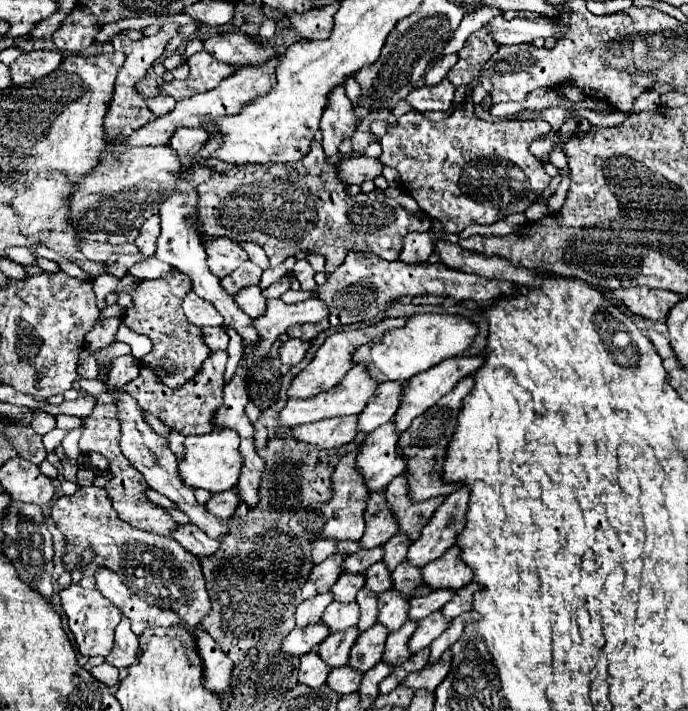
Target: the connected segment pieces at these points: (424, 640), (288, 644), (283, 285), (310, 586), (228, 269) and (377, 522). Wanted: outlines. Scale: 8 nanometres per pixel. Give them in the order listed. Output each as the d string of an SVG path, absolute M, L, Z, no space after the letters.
M435 612L427 618L423 618L423 622L417 624L415 634L409 638L409 652L417 654L419 650L427 648L451 622L447 618L441 616L441 612Z
M315 624L315 626L305 626L305 628L293 628L283 644L281 644L281 652L287 654L287 656L303 656L307 652L313 652L321 642L323 638L327 638L329 630L327 626L321 626Z
M287 276L279 278L275 284L271 284L269 288L265 288L261 294L263 294L265 300L271 300L271 298L279 298L285 290L289 290L289 280L287 280Z
M333 554L325 562L313 566L307 582L303 584L303 600L313 598L315 594L327 592L335 584L335 580L339 578L339 574L341 574L341 562L343 560L345 560L343 554Z
M199 218L195 220L195 230L207 252L209 268L213 270L217 278L225 278L227 274L237 270L247 260L247 254L239 248L237 242L231 242L229 238L205 238L205 234L201 234Z
M373 492L369 500L375 500L375 510L365 510L365 532L359 540L361 548L383 546L397 532L397 522L383 500L383 492Z

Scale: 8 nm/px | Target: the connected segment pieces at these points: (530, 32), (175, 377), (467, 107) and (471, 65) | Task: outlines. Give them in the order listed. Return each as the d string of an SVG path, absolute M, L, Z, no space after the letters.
M499 14L491 22L487 22L485 28L491 30L491 36L499 44L521 44L521 42L533 42L535 38L549 38L553 34L555 38L559 38L563 34L561 24L545 16L539 16L537 20L525 20L525 18L505 20Z
M175 272L157 280L141 280L141 284L137 284L135 292L131 294L135 306L127 308L123 316L125 326L129 326L137 334L151 338L153 350L145 358L141 358L141 364L149 366L165 386L183 386L185 382L195 378L195 374L211 354L211 350L201 340L201 330L189 324L183 314L181 302L189 290L191 280L183 276L183 272Z
M473 100L463 102L451 116L443 118L441 122L425 120L419 112L411 110L399 118L397 126L387 128L387 134L381 138L383 152L379 160L399 172L401 188L417 200L419 208L427 216L441 220L445 232L459 234L469 224L493 224L507 214L525 212L543 194L551 182L551 176L545 172L543 162L533 158L529 144L533 138L546 134L550 129L550 125L542 119L481 120L475 116Z
M477 30L473 32L463 50L459 50L459 62L451 68L451 72L447 74L447 78L457 86L467 86L471 82L477 82L479 78L479 68L483 68L483 64L497 52L497 44L493 42L493 38L489 36L487 30Z

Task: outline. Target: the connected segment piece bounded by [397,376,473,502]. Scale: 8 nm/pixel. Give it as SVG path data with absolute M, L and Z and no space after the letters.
M471 376L463 378L449 394L445 394L435 406L431 406L431 410L423 412L419 418L415 418L411 428L399 436L397 450L399 450L401 458L407 462L407 468L405 468L407 490L409 490L409 496L413 502L421 502L427 498L435 498L435 496L447 496L447 494L459 490L459 484L443 484L439 480L439 476L441 476L441 468L443 468L443 460L445 460L447 442L455 432L455 424L457 424L455 416L459 414L461 400L467 396L467 392L471 388L473 388L473 378Z

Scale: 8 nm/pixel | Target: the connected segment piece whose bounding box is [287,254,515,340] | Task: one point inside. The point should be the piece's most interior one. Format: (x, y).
(364, 286)

